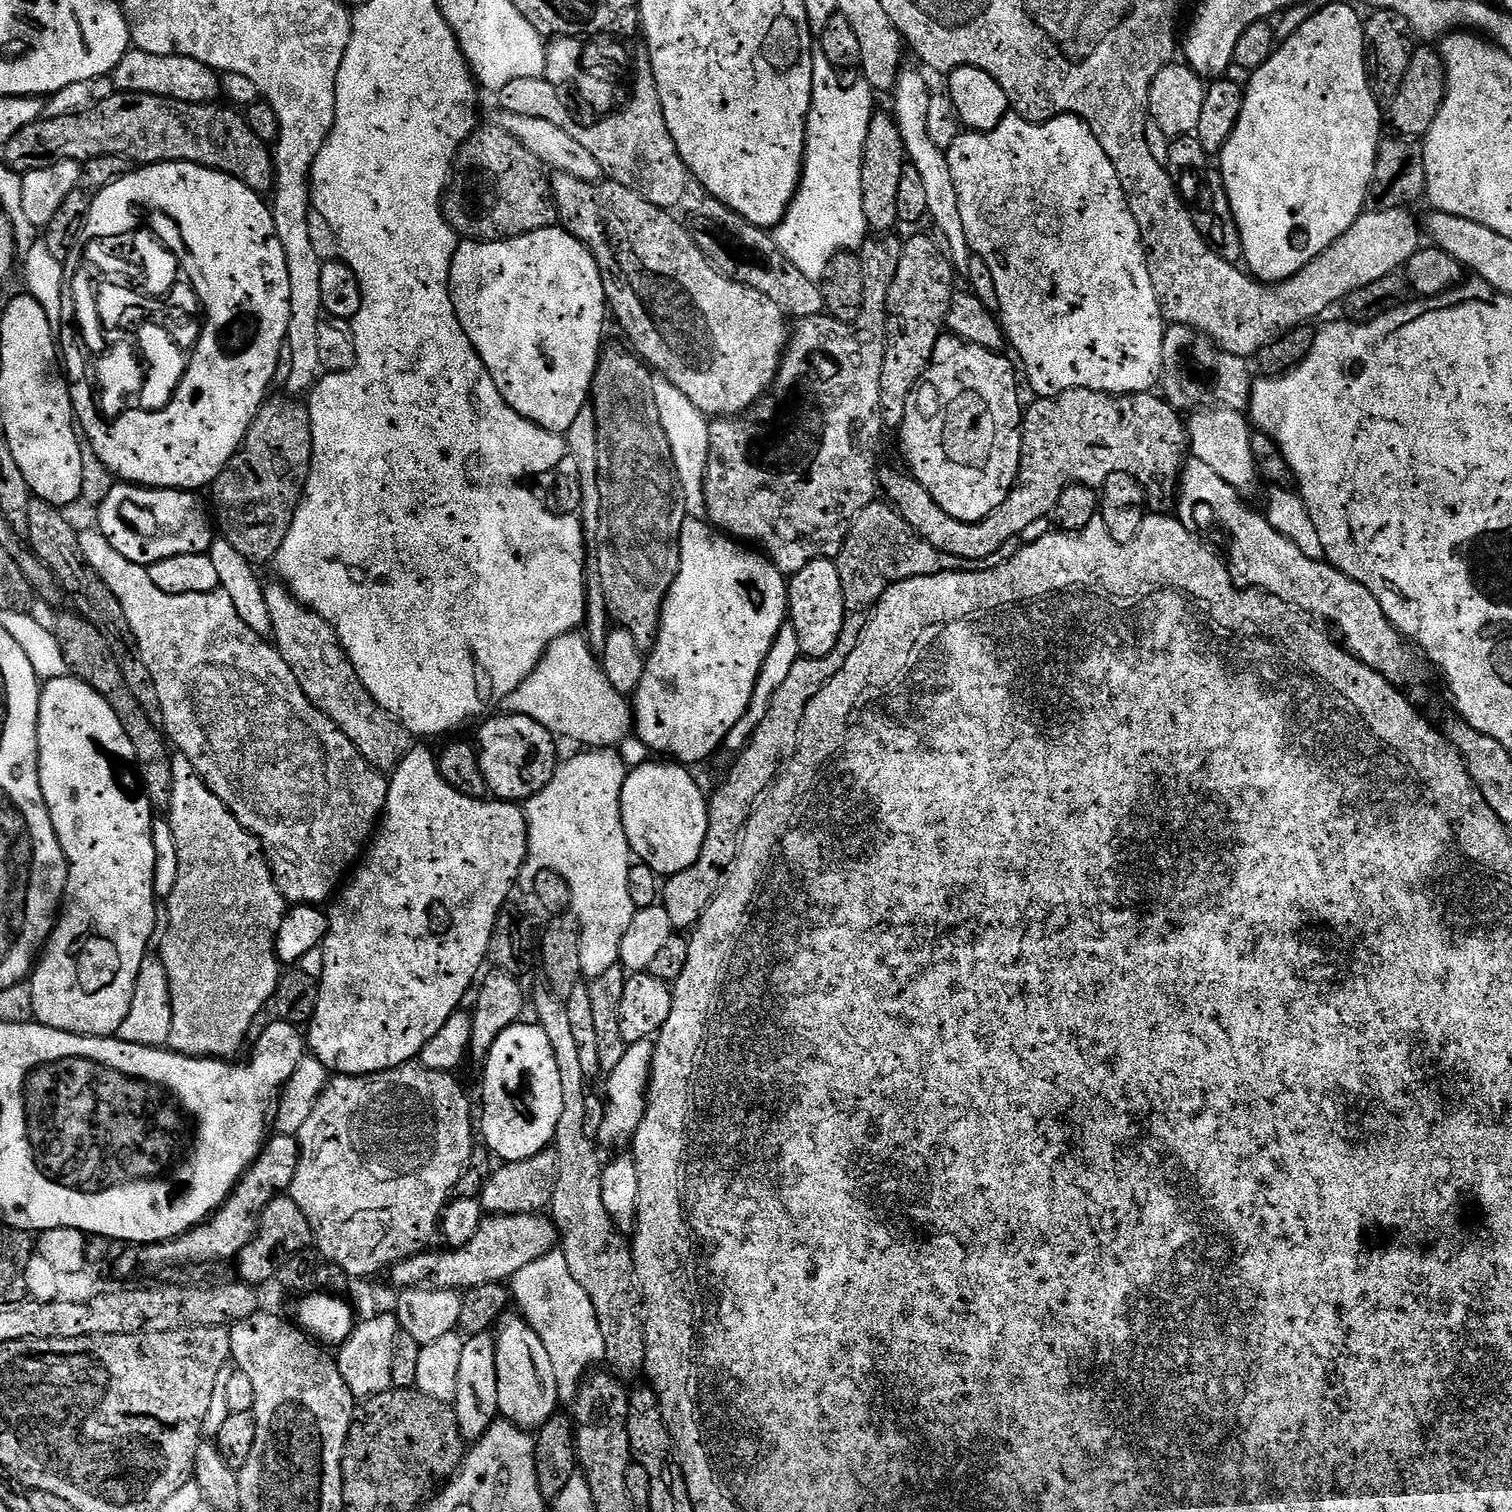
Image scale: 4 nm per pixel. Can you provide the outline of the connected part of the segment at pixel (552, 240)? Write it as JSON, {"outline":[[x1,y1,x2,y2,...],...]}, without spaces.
{"outline":[[560,226,534,230,530,234,515,236,509,240,481,242,464,238,457,243,456,253,450,262,448,289,450,298,454,302,454,310,458,314,458,322,462,322,462,330,466,330,466,338,470,338,474,350,478,350,486,370,490,370,490,378,494,378,494,386,498,386,498,394,502,394,502,398,506,398,508,405,518,414,522,414,522,418,551,432,567,434,570,426,574,426,574,418,578,418,578,414,589,403,592,379,600,361,602,345,605,343,604,319,609,319,610,316,608,302,604,298,602,274,598,270,598,262,594,258,594,254,590,254,590,250,585,244,578,242,578,238,574,238]]}

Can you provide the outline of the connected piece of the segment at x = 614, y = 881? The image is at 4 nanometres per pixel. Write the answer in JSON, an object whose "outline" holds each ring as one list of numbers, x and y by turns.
{"outline":[[591,749,581,751,570,760,561,761,550,782,536,796,529,798,523,805,524,815,528,818,528,854,517,880,519,891,530,894,534,878,542,870,560,872,572,891,572,907,575,923,580,934,580,957,582,973,591,978,606,974,606,970,620,964,622,934,636,913,634,902,630,898,630,870,633,861,625,828,621,820,621,790,628,773,623,758,615,749]]}

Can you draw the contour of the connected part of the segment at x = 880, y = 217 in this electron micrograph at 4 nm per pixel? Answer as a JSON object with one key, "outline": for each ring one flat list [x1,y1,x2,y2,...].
{"outline":[[877,111,873,115,862,158,862,210,869,229,876,234,888,234,898,224,898,181,906,167,902,134,892,114]]}

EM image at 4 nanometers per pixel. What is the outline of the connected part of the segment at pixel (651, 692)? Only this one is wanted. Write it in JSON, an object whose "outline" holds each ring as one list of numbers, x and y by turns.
{"outline":[[689,518,685,520,680,535,680,569,670,586,668,596,664,599,664,609,660,615,660,631,656,634,654,645,651,647,652,653,647,653,644,661,644,673,642,682,634,694,634,732,648,748,653,748,656,752,661,752,661,757,671,758,685,766,700,764,707,756,712,756,717,751,721,751,725,737,738,726,742,714,752,701,754,686,760,677,762,666,766,662,766,654,770,654,772,644,776,641,776,635,780,629,785,627,788,616,788,585,783,572,779,572,772,565,771,560,759,551,737,542,733,537,717,530,707,519,695,520]]}

